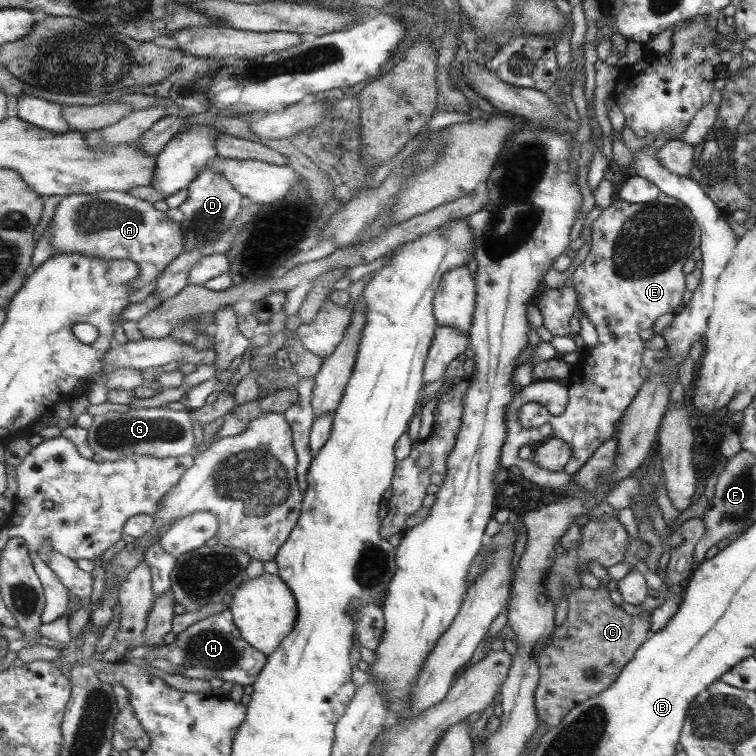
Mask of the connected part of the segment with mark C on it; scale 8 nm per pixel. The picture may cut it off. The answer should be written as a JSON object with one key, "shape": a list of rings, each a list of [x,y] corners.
{"shape":[[[586,586],[570,590],[568,618],[555,628],[553,642],[544,646],[535,659],[540,674],[535,692],[538,726],[555,727],[575,706],[615,684],[624,666],[633,660],[641,644],[647,642],[650,612],[630,616],[614,604],[609,593],[605,586],[598,590]]]}

